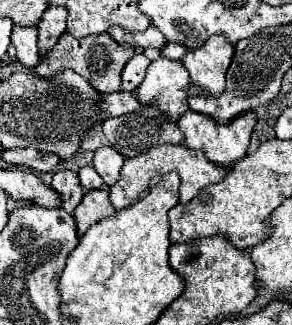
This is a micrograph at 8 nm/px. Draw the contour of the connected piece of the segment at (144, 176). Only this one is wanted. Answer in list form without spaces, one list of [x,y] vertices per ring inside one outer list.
[[[164,143],[164,145],[158,145],[158,147],[142,153],[142,155],[136,155],[134,159],[126,159],[124,161],[124,167],[120,171],[118,183],[112,185],[112,187],[108,187],[110,203],[114,205],[114,209],[126,209],[126,207],[134,205],[142,195],[146,195],[170,171],[176,171],[180,175],[180,179],[182,179],[180,201],[188,203],[206,185],[222,181],[230,169],[228,167],[220,167],[220,165],[212,165],[212,161],[208,161],[202,151],[192,151],[192,149],[184,147],[184,145]]]

